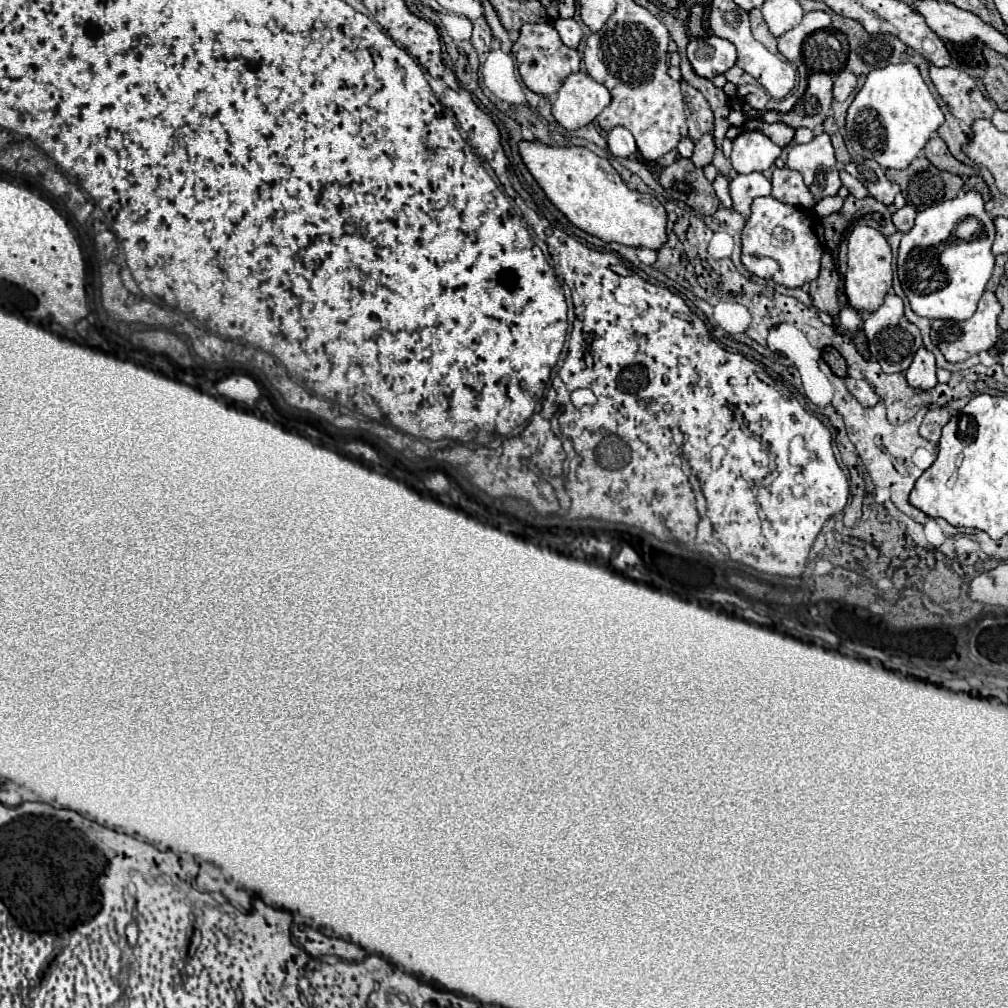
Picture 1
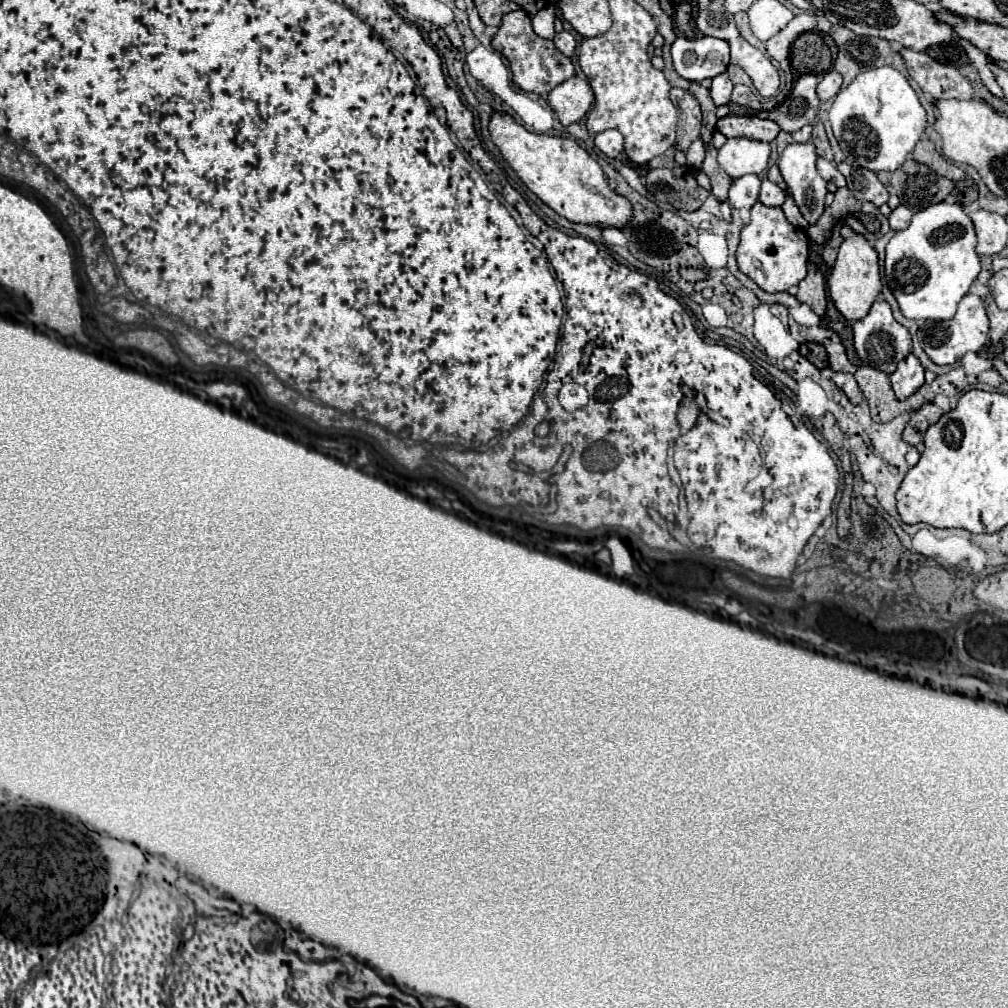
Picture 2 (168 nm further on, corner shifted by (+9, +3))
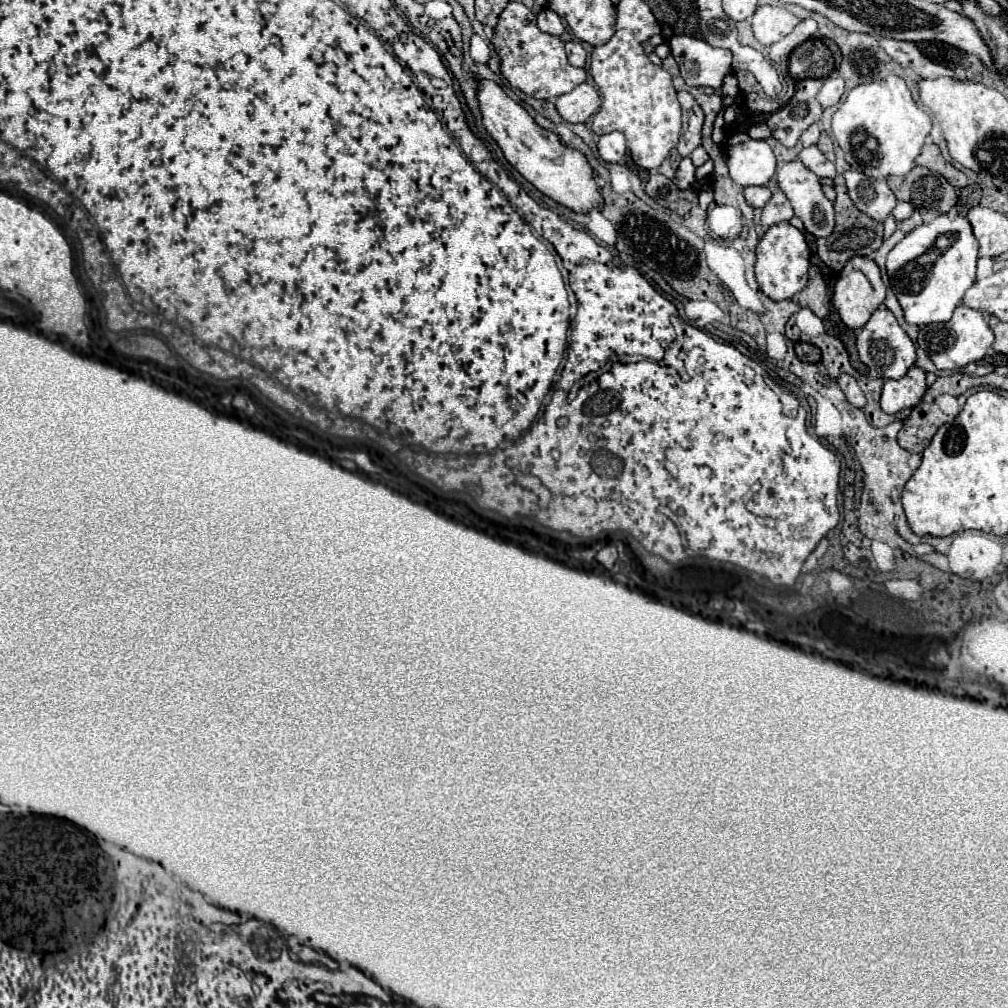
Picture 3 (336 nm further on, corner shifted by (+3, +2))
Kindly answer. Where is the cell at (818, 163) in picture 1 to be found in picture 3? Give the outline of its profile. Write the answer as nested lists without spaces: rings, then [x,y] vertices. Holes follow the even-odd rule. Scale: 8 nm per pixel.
[[[801,161],[785,163],[777,171],[777,185],[787,195],[807,233],[815,237],[829,237],[833,233],[833,203],[823,195],[819,177],[813,175]]]

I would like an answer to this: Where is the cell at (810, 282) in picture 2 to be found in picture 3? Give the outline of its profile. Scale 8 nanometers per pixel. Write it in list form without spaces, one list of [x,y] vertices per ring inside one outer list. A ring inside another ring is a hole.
[[[811,267],[809,269],[809,283],[807,283],[807,287],[799,293],[799,297],[797,297],[797,303],[801,305],[801,307],[807,307],[807,309],[811,309],[817,317],[827,317],[829,315],[829,291],[827,291],[827,287],[825,287],[825,281],[823,281],[823,277],[821,277],[821,271],[819,271],[819,267]]]

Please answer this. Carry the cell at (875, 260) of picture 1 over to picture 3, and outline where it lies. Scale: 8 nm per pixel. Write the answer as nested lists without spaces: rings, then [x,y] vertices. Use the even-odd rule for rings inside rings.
[[[853,257],[843,267],[841,277],[837,279],[837,283],[833,287],[833,305],[839,311],[841,321],[849,329],[861,329],[869,321],[873,311],[883,303],[883,299],[885,299],[885,285],[881,281],[881,273],[879,273],[877,263],[867,257]]]

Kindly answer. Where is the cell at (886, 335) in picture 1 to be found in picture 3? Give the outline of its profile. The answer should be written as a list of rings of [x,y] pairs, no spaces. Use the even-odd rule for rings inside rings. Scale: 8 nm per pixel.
[[[879,307],[865,323],[865,327],[857,333],[857,351],[859,359],[871,369],[871,373],[881,379],[901,379],[909,371],[909,367],[915,365],[913,341],[899,327],[893,313],[885,307]]]

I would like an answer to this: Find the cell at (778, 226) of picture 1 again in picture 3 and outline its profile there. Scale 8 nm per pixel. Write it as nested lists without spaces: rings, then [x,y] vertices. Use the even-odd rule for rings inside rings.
[[[783,221],[773,225],[759,241],[757,245],[757,263],[755,263],[755,275],[759,281],[761,291],[773,299],[793,299],[807,283],[807,271],[809,271],[809,247],[805,241],[805,233],[795,229],[791,223]]]

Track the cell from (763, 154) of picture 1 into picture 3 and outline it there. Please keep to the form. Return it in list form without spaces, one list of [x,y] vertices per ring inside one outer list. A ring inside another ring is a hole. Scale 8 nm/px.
[[[749,139],[727,149],[725,163],[729,167],[729,177],[741,187],[767,185],[775,173],[775,155],[767,141]]]

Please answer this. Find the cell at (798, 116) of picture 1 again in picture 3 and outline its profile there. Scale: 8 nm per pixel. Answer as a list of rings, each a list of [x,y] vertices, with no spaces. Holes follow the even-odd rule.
[[[821,79],[801,81],[791,101],[779,111],[771,113],[771,117],[767,119],[771,135],[785,147],[795,147],[801,133],[811,123],[817,123],[821,119],[821,103],[817,101],[821,85]]]

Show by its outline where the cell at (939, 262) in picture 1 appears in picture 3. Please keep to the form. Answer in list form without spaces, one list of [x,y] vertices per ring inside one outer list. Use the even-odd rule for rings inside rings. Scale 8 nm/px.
[[[939,215],[931,223],[925,223],[905,235],[887,255],[887,275],[895,297],[899,299],[905,321],[911,325],[945,323],[951,319],[955,307],[961,303],[965,291],[975,283],[977,263],[977,239],[973,237],[971,225],[965,217],[949,219]],[[939,237],[947,237],[947,249],[937,247]]]

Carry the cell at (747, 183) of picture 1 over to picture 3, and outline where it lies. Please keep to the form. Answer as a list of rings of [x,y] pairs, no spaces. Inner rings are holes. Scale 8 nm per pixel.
[[[747,187],[743,193],[751,207],[765,207],[765,203],[771,199],[769,187]]]

